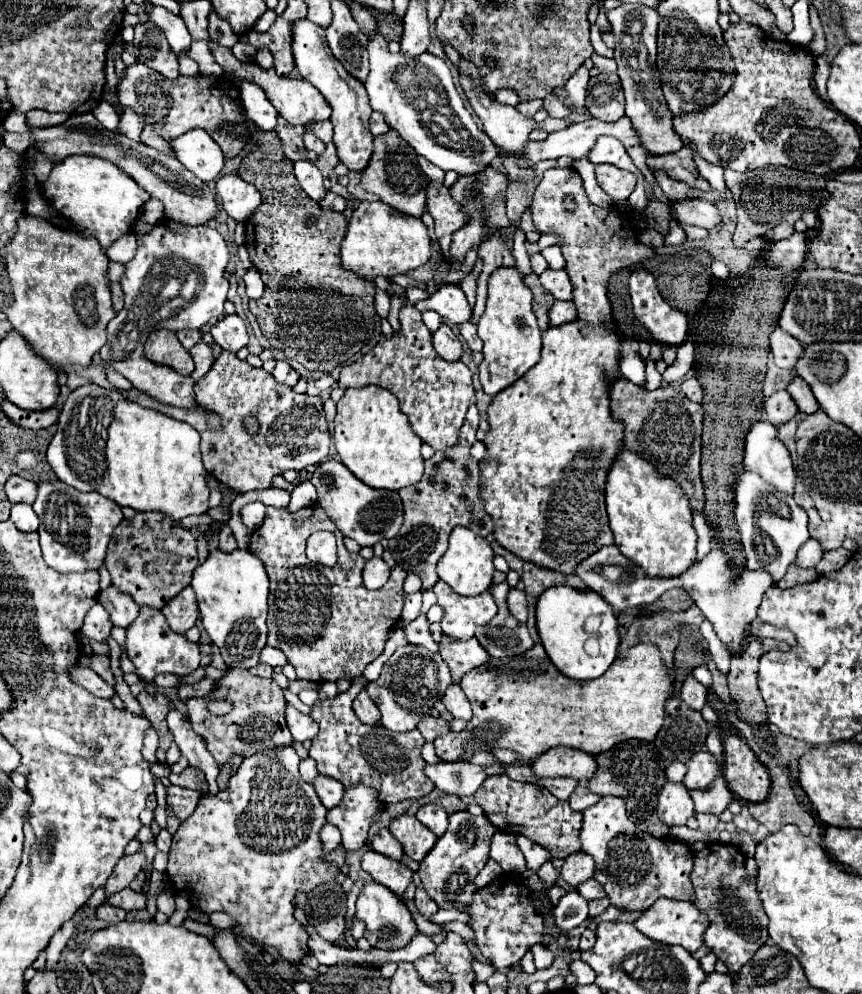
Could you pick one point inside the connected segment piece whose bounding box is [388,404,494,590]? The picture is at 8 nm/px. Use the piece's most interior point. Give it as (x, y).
(448, 495)

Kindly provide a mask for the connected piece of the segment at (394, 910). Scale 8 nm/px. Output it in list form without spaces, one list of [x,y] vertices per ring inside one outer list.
[[[368,882],[362,888],[356,900],[356,918],[366,924],[364,938],[370,942],[370,946],[382,948],[382,950],[404,948],[412,940],[412,936],[418,932],[416,922],[410,910],[406,908],[406,904],[398,896],[394,896],[388,888],[382,888],[382,884],[374,884],[374,882]]]

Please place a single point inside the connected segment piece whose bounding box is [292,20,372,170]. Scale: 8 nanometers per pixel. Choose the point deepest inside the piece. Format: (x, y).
(347, 96)

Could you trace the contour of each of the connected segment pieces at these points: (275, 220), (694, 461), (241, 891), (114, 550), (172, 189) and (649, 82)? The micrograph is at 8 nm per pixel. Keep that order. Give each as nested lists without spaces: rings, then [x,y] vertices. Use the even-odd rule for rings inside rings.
[[[246,120],[246,124],[230,124],[228,132],[244,134],[248,142],[256,142],[254,150],[242,158],[238,176],[254,184],[262,194],[262,204],[246,220],[244,242],[252,264],[258,268],[266,284],[264,296],[260,300],[250,302],[250,312],[256,316],[260,330],[270,340],[272,348],[282,350],[286,358],[300,362],[306,370],[312,372],[330,372],[342,366],[342,362],[352,360],[354,354],[366,354],[378,342],[380,336],[380,330],[376,330],[374,320],[374,288],[366,278],[342,266],[340,244],[346,234],[346,222],[342,220],[342,216],[336,214],[330,214],[326,218],[326,210],[322,210],[322,206],[300,188],[294,176],[294,162],[284,156],[284,144],[276,132],[264,132],[252,120]]]
[[[620,378],[612,384],[612,416],[626,424],[624,446],[644,456],[662,474],[676,480],[686,492],[690,506],[696,510],[704,508],[704,490],[700,480],[700,434],[702,434],[702,406],[690,402],[686,396],[666,386],[654,392],[638,388],[628,380]]]
[[[292,746],[246,756],[238,772],[230,778],[228,788],[216,796],[202,796],[196,810],[180,824],[172,838],[166,870],[174,894],[182,894],[190,906],[204,914],[230,914],[236,920],[232,928],[234,934],[260,948],[260,952],[264,952],[264,948],[274,948],[280,958],[288,962],[300,962],[300,958],[308,954],[306,928],[294,918],[294,896],[298,892],[310,892],[326,882],[336,882],[340,874],[336,864],[324,862],[326,852],[320,830],[326,824],[326,808],[322,808],[314,788],[302,780],[298,764],[300,758]]]
[[[138,512],[132,520],[122,520],[114,530],[104,562],[112,584],[120,592],[130,594],[138,606],[160,610],[190,584],[192,572],[198,566],[196,540],[180,522],[168,520],[158,512]]]
[[[10,112],[10,116],[4,122],[4,128],[12,132],[20,130],[20,134],[32,134],[36,152],[44,154],[52,162],[60,162],[74,154],[90,154],[90,156],[110,160],[112,164],[118,164],[118,168],[126,172],[130,178],[134,178],[150,194],[150,198],[156,198],[164,204],[164,216],[170,222],[198,226],[218,214],[218,204],[210,188],[202,180],[198,180],[190,170],[186,170],[176,158],[160,154],[146,144],[130,140],[124,134],[106,130],[92,112],[74,114],[64,124],[50,126],[50,128],[34,128],[26,122],[26,116],[22,116],[22,112]]]
[[[620,4],[610,10],[608,20],[612,24],[614,34],[614,60],[618,64],[618,76],[622,82],[622,90],[626,96],[626,116],[632,120],[634,128],[642,138],[642,146],[648,154],[668,154],[678,152],[684,144],[678,140],[672,128],[672,116],[666,106],[660,78],[656,76],[656,32],[660,24],[660,14],[656,8],[644,4]],[[632,12],[632,14],[628,14]]]

